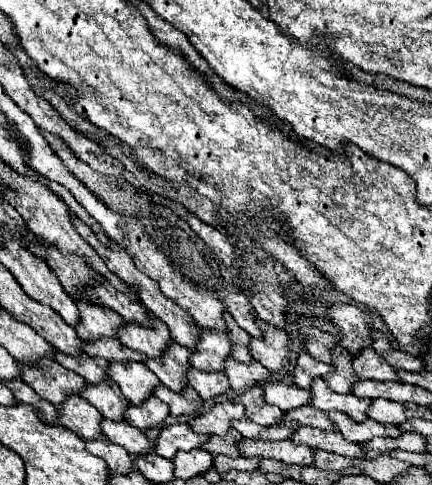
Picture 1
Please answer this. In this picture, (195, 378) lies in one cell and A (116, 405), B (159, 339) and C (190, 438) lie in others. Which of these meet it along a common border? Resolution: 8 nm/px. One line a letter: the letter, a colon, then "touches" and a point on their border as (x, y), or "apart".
A: apart
B: apart
C: apart

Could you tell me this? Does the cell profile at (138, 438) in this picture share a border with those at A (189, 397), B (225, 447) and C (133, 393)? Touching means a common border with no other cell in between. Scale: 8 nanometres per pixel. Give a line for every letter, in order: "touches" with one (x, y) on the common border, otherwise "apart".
A: apart
B: apart
C: apart

